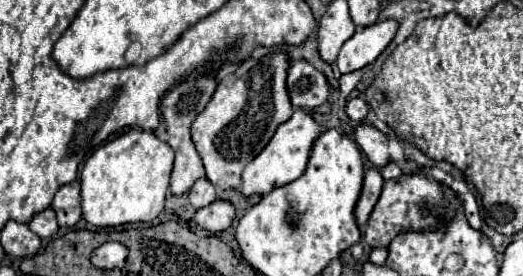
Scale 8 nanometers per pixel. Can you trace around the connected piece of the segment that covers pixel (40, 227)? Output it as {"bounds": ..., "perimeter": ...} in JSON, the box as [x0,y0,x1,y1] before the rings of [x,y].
{"bounds":[29,207,59,239],"perimeter":[[[49,207],[49,209],[41,211],[41,213],[37,213],[37,215],[31,219],[29,229],[31,229],[35,235],[39,235],[41,239],[53,237],[53,235],[57,233],[57,229],[59,229],[57,219],[55,219],[55,211]]]}

